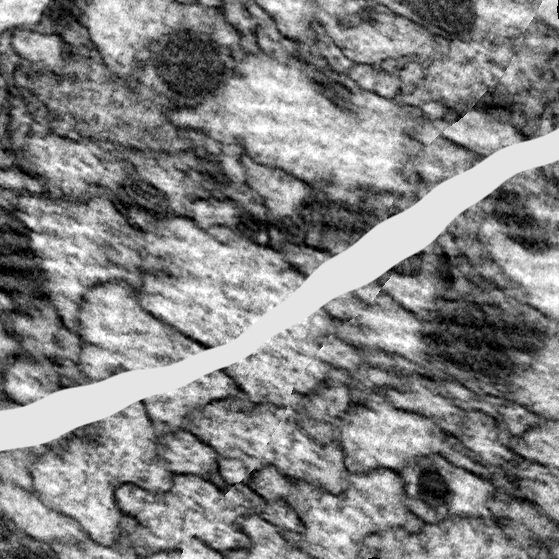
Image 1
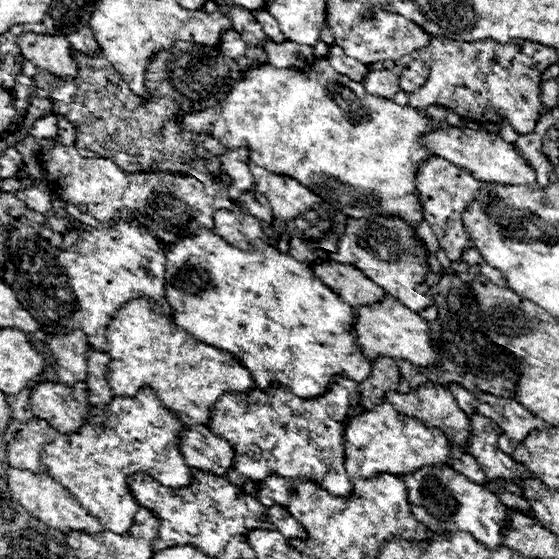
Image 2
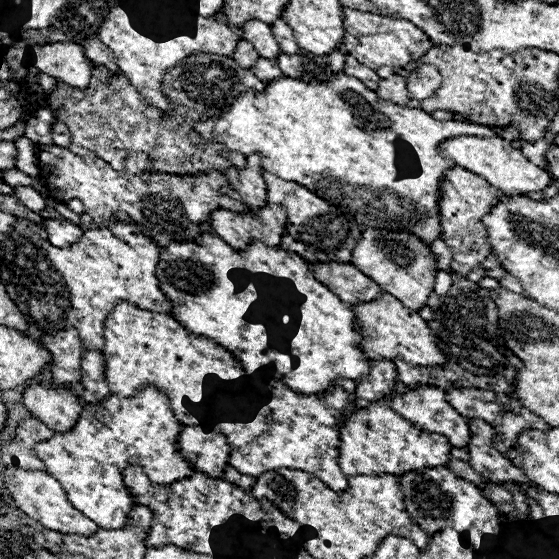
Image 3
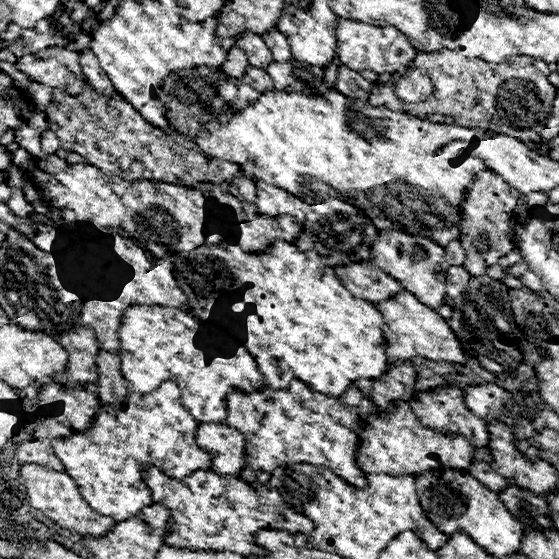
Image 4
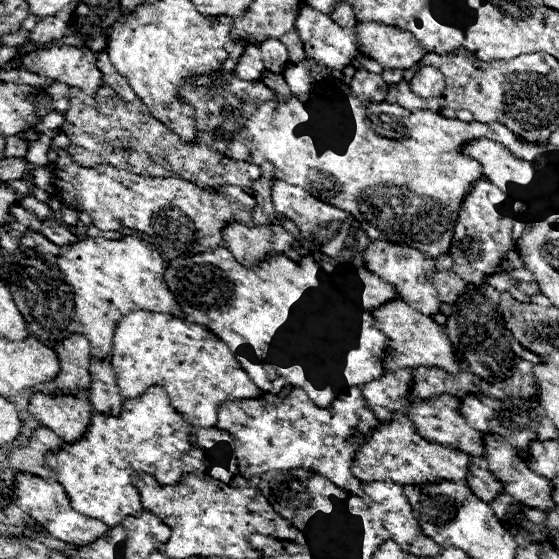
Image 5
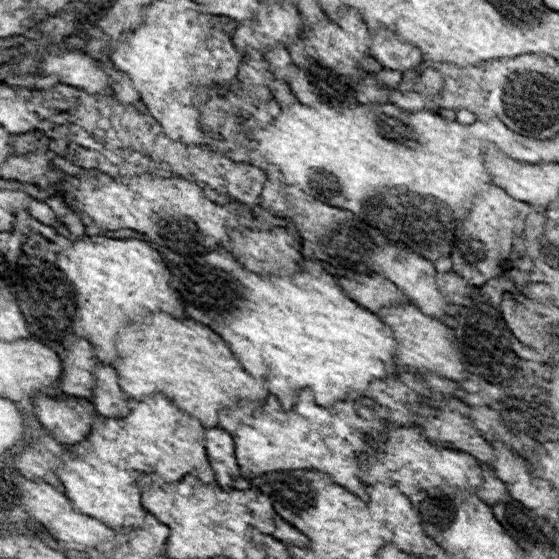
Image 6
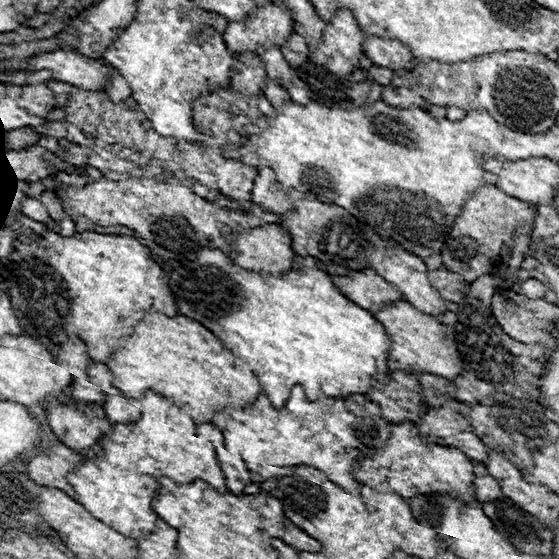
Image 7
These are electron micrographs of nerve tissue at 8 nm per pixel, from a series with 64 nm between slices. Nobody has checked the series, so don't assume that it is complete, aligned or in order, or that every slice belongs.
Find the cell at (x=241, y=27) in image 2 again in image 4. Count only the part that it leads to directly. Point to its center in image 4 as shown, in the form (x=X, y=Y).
(x=258, y=53)

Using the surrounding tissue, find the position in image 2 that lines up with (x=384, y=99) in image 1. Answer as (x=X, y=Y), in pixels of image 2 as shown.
(x=387, y=100)

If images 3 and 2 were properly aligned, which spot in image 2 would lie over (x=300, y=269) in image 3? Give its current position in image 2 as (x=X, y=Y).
(x=309, y=274)

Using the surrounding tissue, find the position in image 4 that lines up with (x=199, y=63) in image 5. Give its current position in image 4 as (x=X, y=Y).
(x=187, y=67)

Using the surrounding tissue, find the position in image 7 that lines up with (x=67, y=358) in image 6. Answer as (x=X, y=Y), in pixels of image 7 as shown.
(x=57, y=354)

